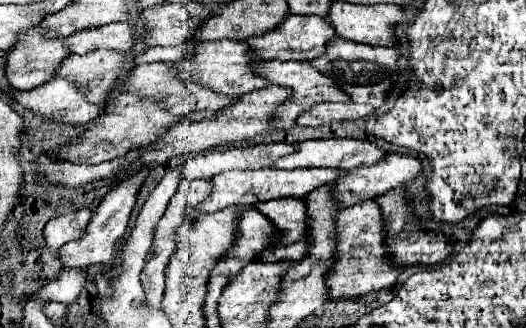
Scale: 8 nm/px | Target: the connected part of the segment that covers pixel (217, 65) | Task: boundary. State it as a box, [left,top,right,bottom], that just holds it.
[175,40,269,98]

